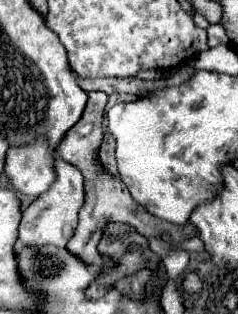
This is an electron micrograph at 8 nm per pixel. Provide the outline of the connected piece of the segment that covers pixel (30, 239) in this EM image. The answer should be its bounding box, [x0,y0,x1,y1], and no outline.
[19,157,83,247]

